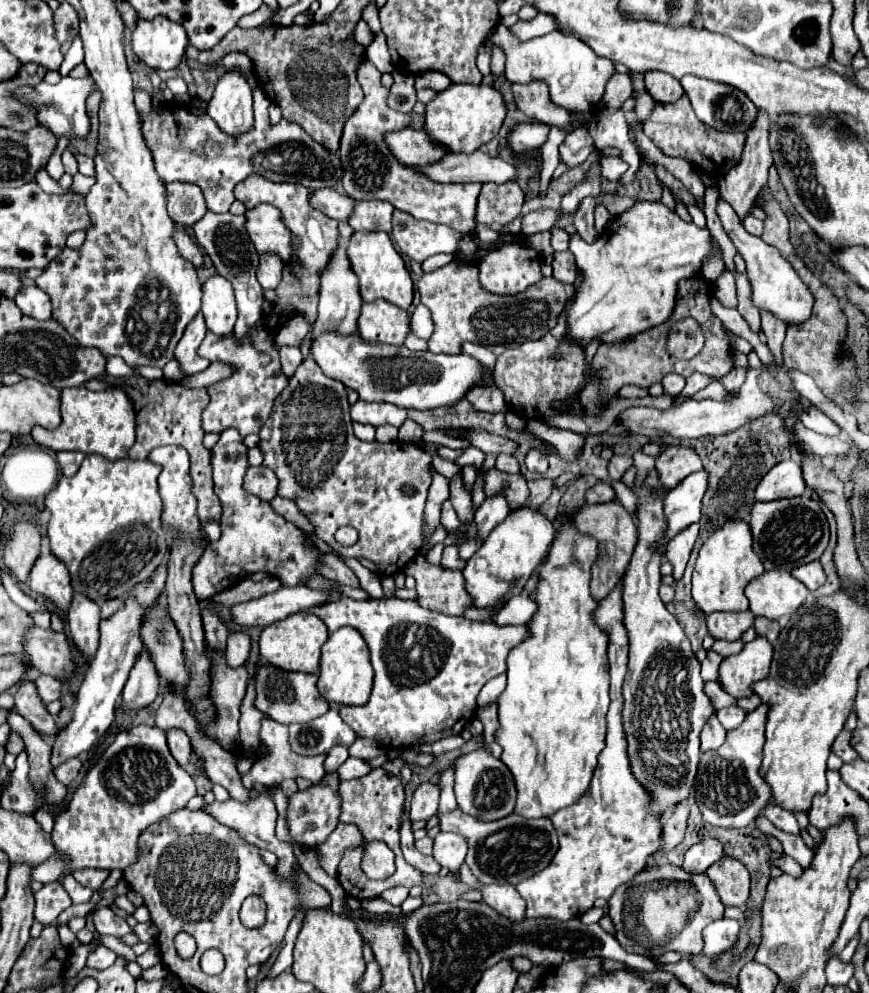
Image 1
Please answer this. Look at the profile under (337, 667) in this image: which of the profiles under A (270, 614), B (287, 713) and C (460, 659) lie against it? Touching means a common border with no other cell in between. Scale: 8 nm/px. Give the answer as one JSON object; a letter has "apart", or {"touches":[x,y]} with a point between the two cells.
{"A":"apart","B":{"touches":[320,692]},"C":{"touches":[370,663]}}

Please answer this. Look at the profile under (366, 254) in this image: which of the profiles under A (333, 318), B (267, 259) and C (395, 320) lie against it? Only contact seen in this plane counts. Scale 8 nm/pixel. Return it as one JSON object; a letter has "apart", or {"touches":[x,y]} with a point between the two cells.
{"A":{"touches":[355,274]},"B":"apart","C":{"touches":[387,302]}}

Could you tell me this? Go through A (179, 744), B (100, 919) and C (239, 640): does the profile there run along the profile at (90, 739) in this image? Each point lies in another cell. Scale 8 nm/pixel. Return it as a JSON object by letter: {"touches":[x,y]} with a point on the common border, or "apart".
{"A":"apart","B":"apart","C":"apart"}

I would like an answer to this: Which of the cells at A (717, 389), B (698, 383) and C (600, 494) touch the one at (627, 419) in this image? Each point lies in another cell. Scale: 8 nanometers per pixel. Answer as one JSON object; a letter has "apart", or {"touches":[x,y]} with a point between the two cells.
{"A":{"touches":[713,399]},"B":{"touches":[682,402]},"C":"apart"}

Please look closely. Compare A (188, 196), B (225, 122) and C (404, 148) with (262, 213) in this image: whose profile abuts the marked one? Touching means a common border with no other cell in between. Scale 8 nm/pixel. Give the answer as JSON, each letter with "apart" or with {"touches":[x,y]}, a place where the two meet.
{"A":"apart","B":"apart","C":"apart"}

